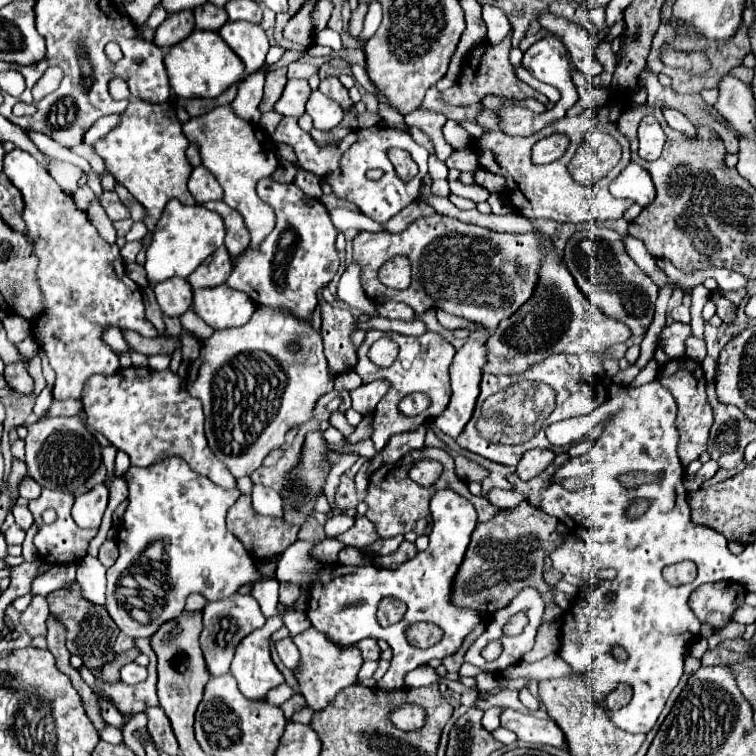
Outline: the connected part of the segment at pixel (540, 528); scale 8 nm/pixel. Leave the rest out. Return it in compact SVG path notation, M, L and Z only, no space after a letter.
M527 501L519 503L515 509L499 513L487 523L479 523L471 535L471 543L465 553L465 577L457 577L457 597L453 601L461 607L473 607L481 613L485 619L479 627L473 629L473 633L465 639L463 647L443 659L443 665L449 673L457 673L463 665L465 651L473 645L473 639L477 639L491 619L491 615L505 607L521 587L535 587L541 591L545 599L545 621L559 621L563 615L563 609L553 601L553 589L543 579L543 559L549 555L563 537L557 533L557 517L549 517L543 511L531 507Z

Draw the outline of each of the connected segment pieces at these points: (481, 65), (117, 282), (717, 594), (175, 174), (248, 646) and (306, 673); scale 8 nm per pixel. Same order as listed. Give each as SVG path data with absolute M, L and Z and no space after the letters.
M509 31L507 37L501 43L497 43L497 45L487 41L487 43L479 43L477 47L473 47L473 51L469 51L469 55L465 57L465 63L463 63L465 69L461 71L461 79L457 79L455 87L445 89L441 93L443 103L451 103L451 105L477 105L477 103L481 103L481 99L485 95L497 95L497 97L503 97L503 99L535 97L541 103L547 103L549 101L547 97L543 97L535 89L531 89L527 83L517 79L517 75L515 75L515 71L511 67L511 61L509 61L511 35L513 35L513 31Z
M13 149L11 153L5 153L3 173L23 195L23 203L25 203L23 235L33 245L33 251L39 259L35 277L43 295L43 309L39 317L31 323L31 335L35 343L45 351L49 365L57 373L53 399L81 399L81 387L85 387L91 375L115 375L119 371L119 359L115 351L109 349L109 345L103 341L103 331L107 327L133 329L145 337L157 337L157 331L151 325L151 321L145 319L141 287L133 283L129 277L125 277L125 263L119 251L115 251L113 245L101 239L101 235L89 221L87 211L77 207L77 203L73 201L73 195L63 191L57 185L57 181L51 179L47 169L43 169L27 151L21 151L21 149Z
M705 583L693 591L689 607L703 625L719 631L731 623L731 617L743 605L746 593L739 583Z
M131 99L129 107L121 115L121 125L115 127L107 137L99 139L93 147L105 159L107 171L147 209L145 225L149 231L153 231L169 199L177 197L183 203L195 205L195 199L187 191L187 179L193 171L185 157L187 145L189 141L183 135L175 107L169 101L151 105L141 103L139 99Z
M275 615L275 617L267 619L267 623L265 623L261 629L253 631L251 635L247 635L247 637L239 643L239 647L237 647L237 651L235 651L235 657L233 657L233 663L231 663L231 675L237 679L239 691L241 691L245 697L253 699L253 701L263 699L273 687L285 683L281 671L275 667L275 663L273 663L273 659L271 659L271 655L269 655L269 637L271 637L271 633L277 631L279 627L283 627L283 617L281 617L281 615Z
M309 627L303 633L295 635L293 641L301 653L301 663L295 671L295 677L299 681L299 691L307 699L307 705L311 709L325 709L341 689L357 681L357 673L363 663L357 645L340 647L337 643L329 641L327 635L321 635L321 631L317 631L315 627Z

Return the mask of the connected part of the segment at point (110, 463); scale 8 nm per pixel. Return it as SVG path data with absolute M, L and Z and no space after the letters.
M111 444L107 445L107 447L103 449L103 463L105 463L107 469L105 482L107 483L114 478L113 469L116 453L117 449L115 449L115 447Z

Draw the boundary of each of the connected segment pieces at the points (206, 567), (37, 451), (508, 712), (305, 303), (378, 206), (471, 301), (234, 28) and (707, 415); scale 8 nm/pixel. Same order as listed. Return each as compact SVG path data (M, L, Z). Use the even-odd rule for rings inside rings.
M177 457L161 459L153 467L129 467L125 477L129 481L129 507L117 533L119 557L107 569L105 603L111 619L125 635L133 639L151 637L161 623L177 619L183 613L185 599L191 593L201 593L207 601L217 601L233 595L241 585L259 579L255 561L243 543L225 527L225 515L241 495L237 489L221 489ZM153 543L163 545L163 559L159 561L145 555L145 549ZM125 575L137 581L137 597L151 609L149 615L153 621L149 625L135 623L129 607L123 605L127 597L119 593L119 579ZM155 581L159 587L155 587ZM155 607L163 609L163 613L155 613Z
M81 415L39 419L27 429L29 433L25 437L25 463L29 467L29 477L33 477L45 489L75 493L101 465L101 445L87 429Z
M505 709L501 713L501 725L517 733L517 737L525 743L537 743L537 745L553 745L557 749L567 749L563 731L551 721L537 719L533 715L523 715L513 709Z
M263 179L263 183L257 185L257 193L261 201L273 207L277 225L255 251L247 251L233 263L233 271L225 283L233 289L245 291L257 305L287 309L301 319L311 319L311 313L317 307L317 291L333 279L339 267L335 249L339 231L325 205L319 199L307 197L293 183L285 185L273 179Z
M285 117L279 123L275 133L277 133L277 141L283 141L283 143L293 147L293 151L297 155L297 163L299 163L301 169L305 169L305 171L313 173L315 177L327 181L337 197L355 203L361 209L361 213L365 213L367 217L371 217L373 221L379 221L379 223L389 221L393 215L397 215L401 209L405 209L409 203L413 203L419 197L421 179L425 177L425 173L428 173L428 151L419 147L411 139L411 135L405 133L405 131L375 125L375 127L369 127L369 129L351 131L347 137L343 137L341 141L335 141L331 145L319 145L307 131L303 131L297 125L295 117ZM389 147L401 147L401 149L410 153L412 159L419 165L419 173L417 173L415 179L401 181L397 177L391 161L387 159ZM367 169L383 169L385 175L379 181L365 181Z
M431 215L413 221L401 233L367 233L361 231L353 239L353 261L361 267L361 285L365 295L375 303L385 301L401 301L407 303L415 313L423 313L427 309L443 309L451 315L471 319L485 329L493 331L497 325L511 317L535 291L539 281L539 269L545 255L541 251L541 235L533 233L497 233L479 225L463 223L445 215ZM405 255L411 261L413 279L405 291L385 291L385 285L377 279L377 271L393 257Z
M227 21L219 29L219 35L243 61L247 75L259 71L265 65L265 57L271 45L261 25L247 21Z
M683 357L683 359L671 359L667 361L663 367L677 367L675 373L671 375L665 375L663 371L659 371L657 375L657 381L669 389L677 401L677 407L679 407L679 413L677 413L677 429L679 429L679 459L681 463L687 467L689 463L697 461L701 457L701 453L707 449L707 437L709 437L709 429L713 425L713 411L709 407L709 401L707 401L707 393L705 393L705 373L701 369L701 365L697 361L691 361L689 357Z

